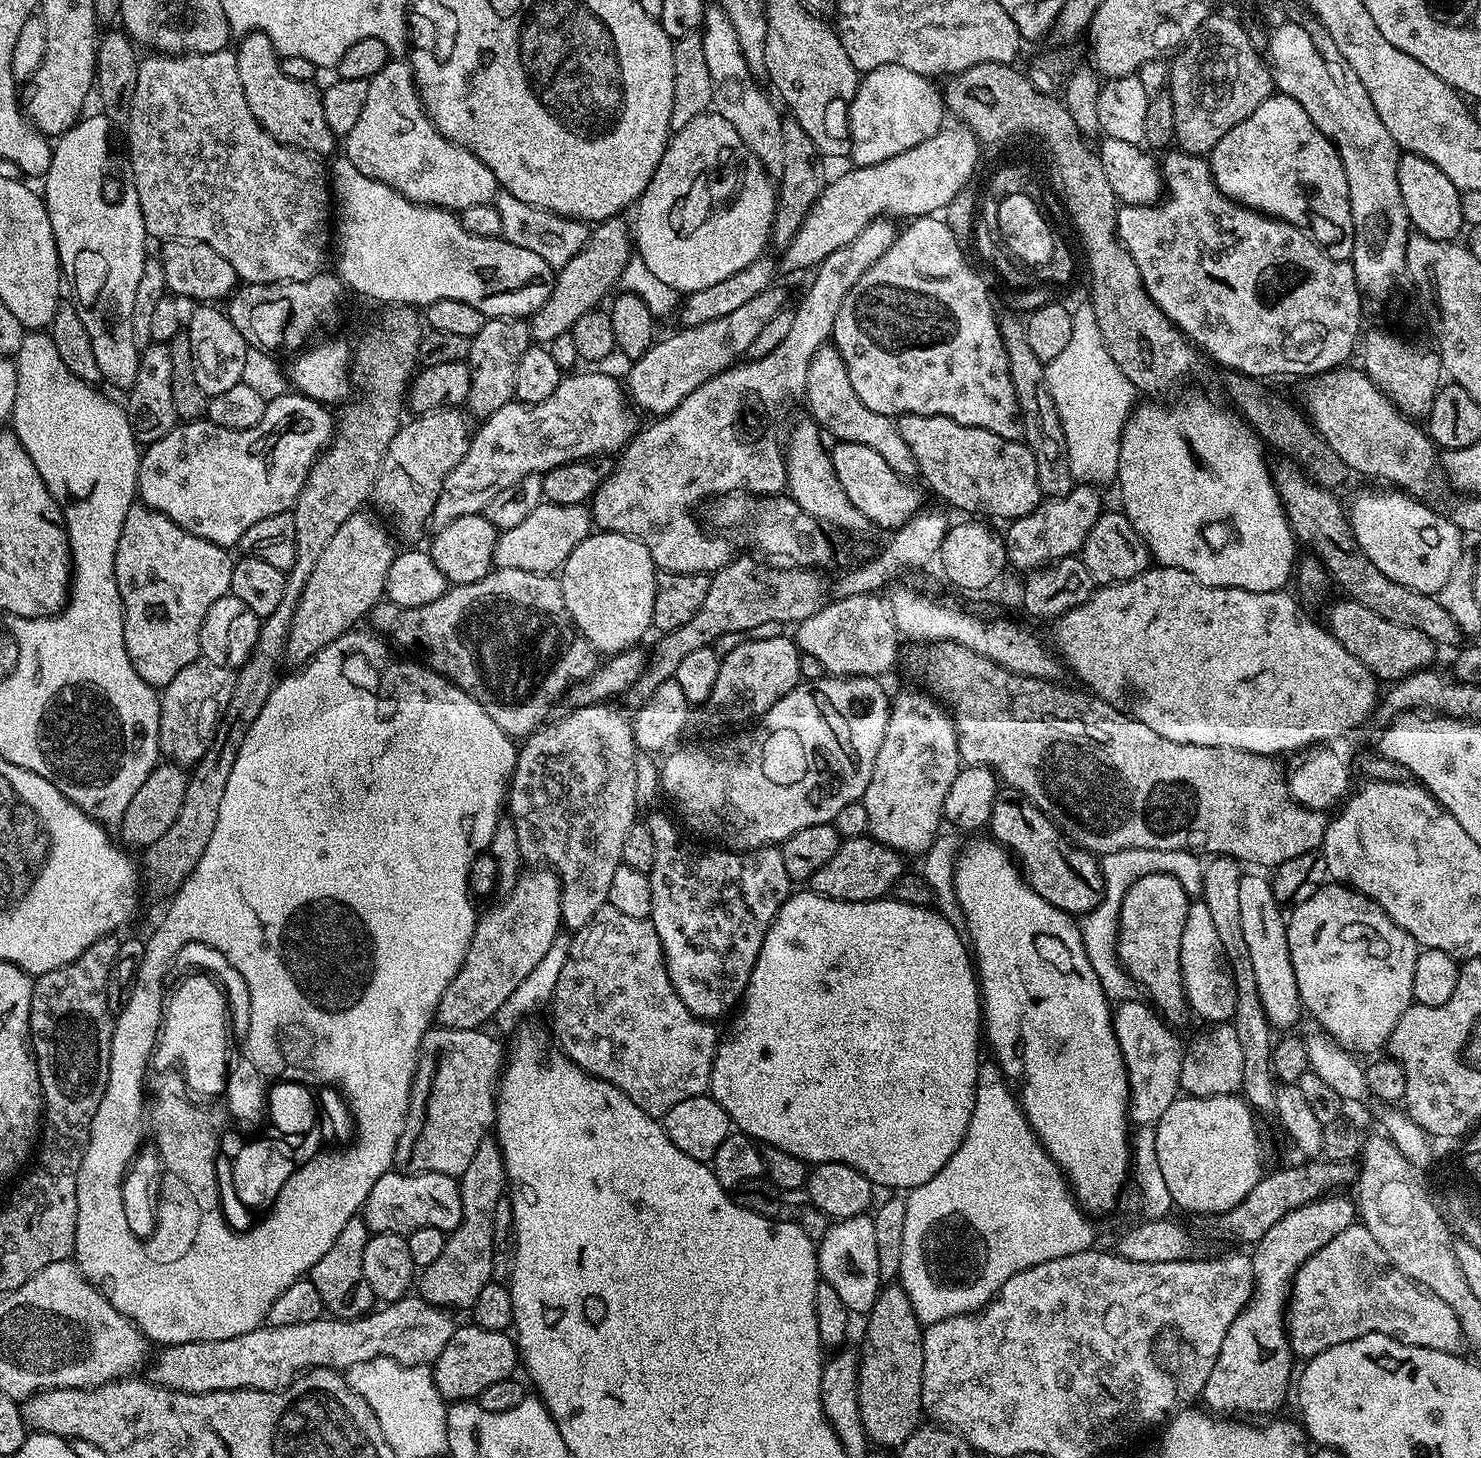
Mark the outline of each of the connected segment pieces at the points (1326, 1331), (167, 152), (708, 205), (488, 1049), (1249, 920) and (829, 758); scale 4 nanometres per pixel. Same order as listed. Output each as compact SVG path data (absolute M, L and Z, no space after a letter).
M1357 1222L1351 1224L1338 1238L1330 1238L1322 1250L1318 1250L1296 1272L1292 1280L1292 1294L1286 1313L1288 1340L1292 1343L1292 1351L1297 1357L1311 1358L1322 1354L1322 1350L1330 1350L1330 1346L1338 1346L1342 1342L1350 1342L1354 1338L1362 1338L1366 1334L1386 1334L1403 1344L1422 1346L1430 1350L1459 1353L1465 1347L1462 1326L1458 1326L1458 1318L1442 1298L1428 1292L1413 1282L1402 1270L1390 1262L1386 1250L1374 1242L1370 1230Z
M235 51L211 52L210 54L148 54L138 63L138 78L134 86L134 102L130 106L128 124L128 164L132 167L131 187L138 194L142 210L142 222L149 237L166 240L193 240L210 246L234 266L237 277L245 284L285 284L302 282L315 276L325 267L324 255L330 252L330 221L334 212L330 207L330 176L313 153L291 148L278 142L250 114L246 106L246 94L242 90L242 78L238 78L238 62Z
M715 110L704 112L694 122L686 122L682 130L678 130L668 141L668 149L662 154L662 162L658 162L658 170L654 170L654 178L646 186L646 190L640 195L638 203L635 205L636 224L634 220L634 252L639 260L646 262L646 270L658 278L658 282L666 282L678 294L687 294L706 290L706 286L715 286L717 282L722 282L724 278L730 278L732 274L738 274L746 266L750 266L754 261L761 259L765 255L764 247L769 247L772 235L773 220L776 210L777 185L773 177L769 176L766 169L760 165L760 156L738 138L734 126L726 122L726 118L719 116Z
M433 1026L429 1028L427 1034L422 1038L420 1043L420 1053L416 1056L416 1073L412 1079L412 1092L408 1096L408 1113L406 1114L406 1122L402 1126L402 1138L398 1138L398 1146L396 1147L396 1163L395 1167L402 1172L433 1172L434 1174L446 1174L447 1176L460 1177L466 1170L466 1166L470 1166L470 1161L474 1158L474 1153L478 1150L478 1146L483 1140L493 1131L496 1122L496 1089L500 1083L500 1074L506 1063L506 1048L505 1045L500 1045L490 1033L484 1032L488 1030L481 1030L480 1028L445 1028L443 1026Z
M1241 875L1238 882L1238 910L1242 910L1242 938L1246 938L1246 945L1250 950L1250 959L1258 980L1258 992L1269 1022L1276 1030L1295 1029L1292 1027L1299 1022L1300 1012L1302 1016L1302 1005L1290 958L1288 921L1285 913L1280 913L1283 912L1282 905L1274 898L1272 882L1267 875Z
M831 674L821 677L821 680L805 679L797 684L790 694L774 702L774 706L749 727L752 728L749 732L712 740L709 744L677 747L663 757L664 765L658 768L660 784L673 806L684 815L685 822L697 832L697 837L709 836L712 839L709 841L734 852L779 846L790 834L806 830L806 826L830 824L842 806L863 797L874 770L878 746L882 746L882 737L886 734L889 697L880 696L873 704L860 704L863 679Z

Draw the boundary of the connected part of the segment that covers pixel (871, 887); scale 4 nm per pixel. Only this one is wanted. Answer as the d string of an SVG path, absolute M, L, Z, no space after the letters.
M869 835L849 840L841 839L834 858L830 858L830 862L826 862L826 866L822 866L822 870L812 876L810 888L819 896L842 902L883 900L891 893L898 878L906 870L904 863L906 860L901 853Z

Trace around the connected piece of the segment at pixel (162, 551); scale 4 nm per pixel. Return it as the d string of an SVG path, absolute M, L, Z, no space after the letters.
M143 502L133 503L132 509L126 514L126 522L122 522L122 534L118 538L118 550L114 558L114 574L118 582L118 594L124 603L124 645L126 646L126 654L130 654L130 662L134 666L134 670L138 670L141 678L147 684L151 684L153 688L163 689L165 684L169 684L182 670L186 670L186 666L190 666L190 662L201 659L200 631L202 630L202 622L206 618L206 610L210 610L210 606L214 606L214 602L218 598L229 595L232 590L232 565L234 560L233 557L228 557L228 552L227 547L190 534L185 528L178 526L170 518L166 518L166 514L149 508Z

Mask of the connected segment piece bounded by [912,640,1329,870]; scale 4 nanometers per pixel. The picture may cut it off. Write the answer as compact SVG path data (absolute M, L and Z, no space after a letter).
M949 640L920 642L912 652L912 668L918 675L924 676L923 687L935 696L948 709L958 737L958 754L961 761L968 766L982 766L996 773L1007 787L1018 790L1027 800L1034 802L1038 810L1042 810L1062 829L1065 836L1085 848L1088 852L1101 857L1118 850L1141 848L1142 850L1174 850L1193 854L1223 854L1231 856L1241 865L1261 864L1264 870L1275 870L1282 862L1290 862L1290 858L1298 858L1298 854L1310 854L1323 845L1324 835L1328 829L1329 817L1322 812L1311 812L1309 808L1301 808L1288 794L1285 773L1280 773L1277 761L1270 756L1259 756L1253 752L1243 752L1233 748L1215 748L1214 746L1194 746L1182 742L1170 742L1170 738L1162 738L1146 722L1138 722L1133 716L1127 716L1106 701L1089 694L1087 691L1075 692L1072 688L1055 688L1051 680L1039 680L1033 676L1023 676L1017 672L998 666L990 658L970 650L970 646L962 646Z

